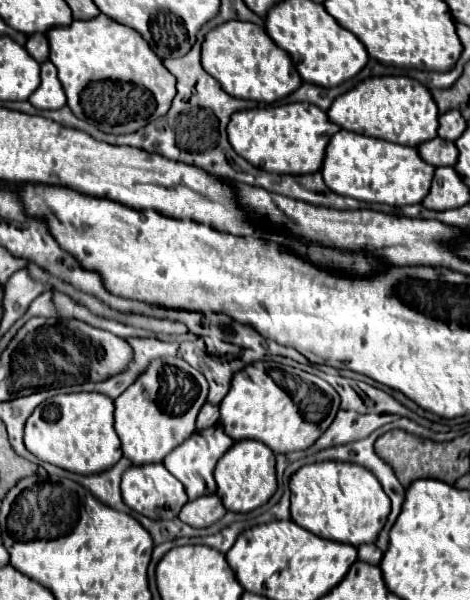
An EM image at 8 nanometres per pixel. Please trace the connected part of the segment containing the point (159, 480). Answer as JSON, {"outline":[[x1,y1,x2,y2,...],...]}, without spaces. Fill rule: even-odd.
{"outline":[[149,463,149,465,133,465,123,473,121,479,121,493,123,501,137,513,149,519,175,519,181,507,187,503,187,493,163,463]]}

